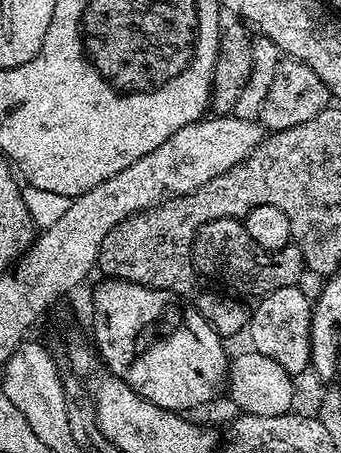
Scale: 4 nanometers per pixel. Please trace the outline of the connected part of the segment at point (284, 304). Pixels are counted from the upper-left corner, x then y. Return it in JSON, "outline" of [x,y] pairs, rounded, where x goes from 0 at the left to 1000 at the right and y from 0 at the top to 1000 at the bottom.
{"outline":[[[862,629],[792,645],[765,656],[754,671],[760,673],[736,687],[727,717],[727,744],[733,742],[742,775],[818,801],[859,830],[906,815],[915,667]]]}

